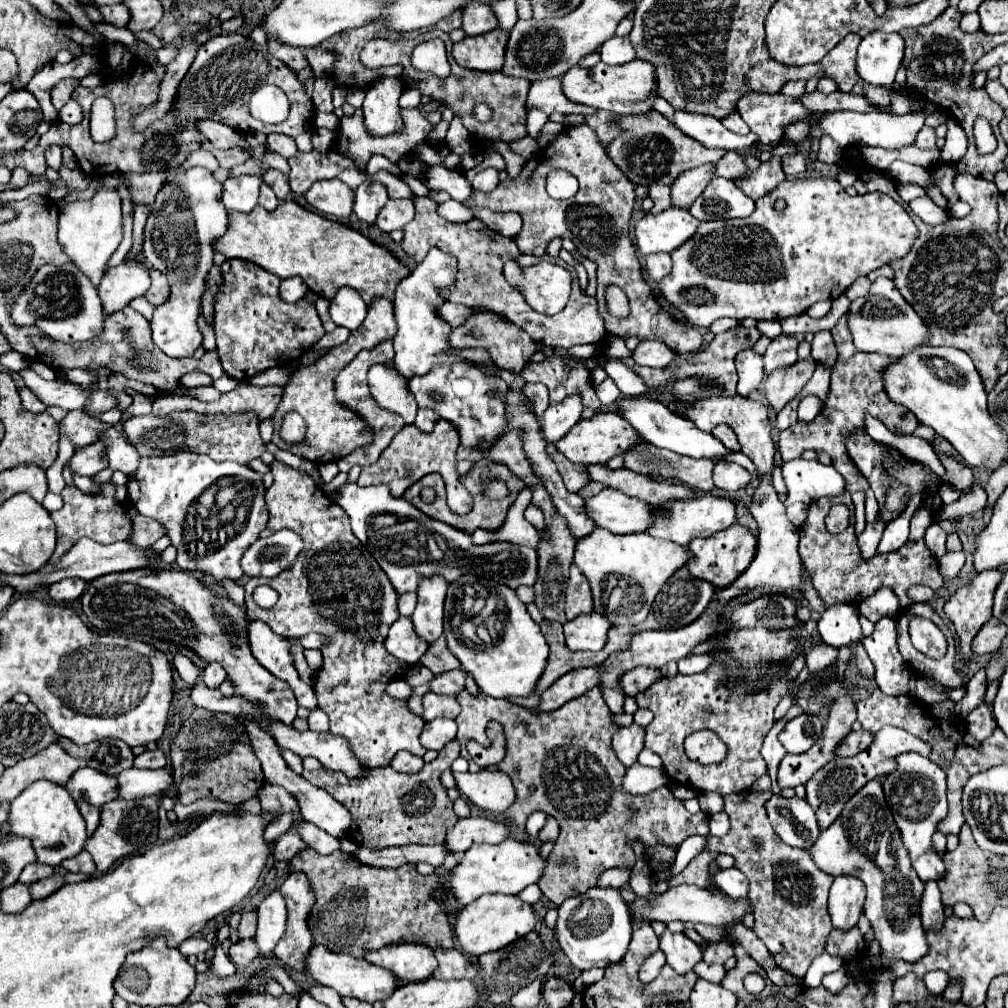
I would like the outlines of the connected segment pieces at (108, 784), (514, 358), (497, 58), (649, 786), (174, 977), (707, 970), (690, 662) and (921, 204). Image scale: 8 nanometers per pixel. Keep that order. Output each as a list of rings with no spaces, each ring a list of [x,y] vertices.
[[[83,767],[71,775],[65,789],[73,795],[75,801],[83,799],[95,807],[101,807],[103,803],[115,799],[117,781],[115,781],[115,777],[101,775],[101,771]]]
[[[481,311],[473,317],[469,317],[465,321],[463,327],[459,327],[457,331],[451,331],[449,335],[449,345],[451,347],[457,347],[457,349],[463,349],[463,347],[485,347],[485,349],[491,349],[493,347],[493,363],[499,367],[499,369],[505,369],[505,371],[511,371],[515,373],[515,381],[511,385],[511,389],[523,397],[523,403],[525,407],[529,407],[533,411],[533,401],[529,397],[525,397],[523,389],[525,389],[525,379],[521,377],[521,371],[525,369],[525,365],[531,361],[531,355],[537,351],[537,343],[533,343],[533,339],[529,339],[529,335],[525,331],[521,331],[517,325],[509,323],[509,321],[499,321],[495,319],[491,313],[487,311]]]
[[[493,29],[477,37],[465,37],[453,45],[453,59],[467,69],[497,71],[503,67],[503,53],[509,39],[509,31]]]
[[[635,763],[627,769],[627,775],[623,779],[623,791],[631,793],[631,795],[641,795],[641,793],[649,793],[657,787],[663,787],[667,783],[669,783],[669,777],[665,775],[663,769],[643,767],[643,765]]]
[[[165,937],[151,939],[143,949],[133,951],[127,955],[123,967],[119,969],[119,975],[115,979],[115,991],[121,999],[127,1003],[137,1003],[141,1007],[151,1005],[181,1005],[187,1001],[195,987],[195,967],[187,963],[187,959],[179,953],[179,949],[171,949],[165,943]]]
[[[703,961],[698,963],[694,967],[694,972],[696,973],[698,978],[705,979],[715,984],[720,984],[727,973],[722,965],[719,965],[718,967],[713,967],[707,965]]]
[[[689,655],[685,659],[681,659],[679,665],[679,673],[681,675],[691,675],[691,673],[701,673],[711,665],[711,655]]]
[[[921,197],[921,199],[915,199],[909,203],[911,211],[921,217],[925,223],[929,225],[941,225],[941,223],[947,223],[949,221],[949,215],[945,209],[937,207],[929,197]]]

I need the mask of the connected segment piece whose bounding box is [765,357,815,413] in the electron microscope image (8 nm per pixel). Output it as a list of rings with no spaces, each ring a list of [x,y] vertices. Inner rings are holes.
[[[813,357],[799,359],[793,367],[787,367],[785,371],[773,371],[765,379],[765,397],[775,413],[781,413],[781,407],[785,407],[791,399],[797,397],[797,393],[805,387],[805,383],[811,379],[815,371]]]

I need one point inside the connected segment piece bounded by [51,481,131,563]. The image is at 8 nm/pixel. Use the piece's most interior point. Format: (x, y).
(100, 517)

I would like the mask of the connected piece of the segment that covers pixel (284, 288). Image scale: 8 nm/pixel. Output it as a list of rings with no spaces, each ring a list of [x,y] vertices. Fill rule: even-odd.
[[[289,277],[289,279],[283,279],[283,281],[281,281],[279,297],[281,297],[281,301],[285,301],[285,303],[297,303],[299,299],[303,299],[303,295],[305,295],[307,291],[309,291],[309,289],[305,287],[305,283],[303,283],[301,277]]]

